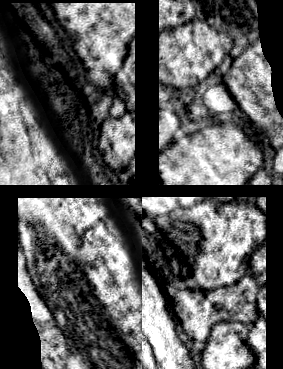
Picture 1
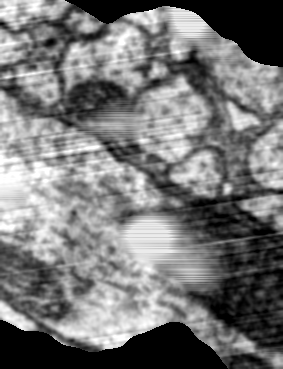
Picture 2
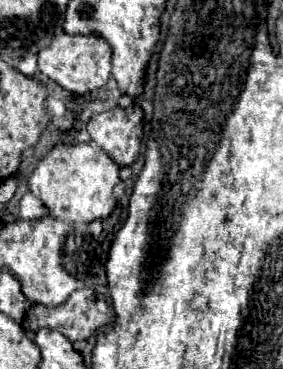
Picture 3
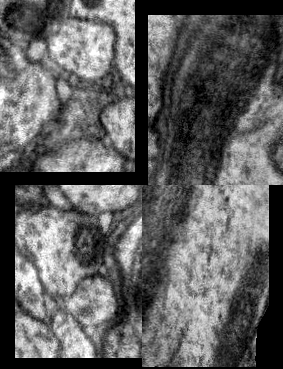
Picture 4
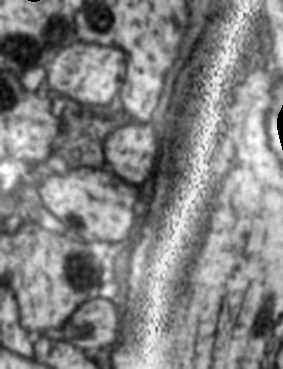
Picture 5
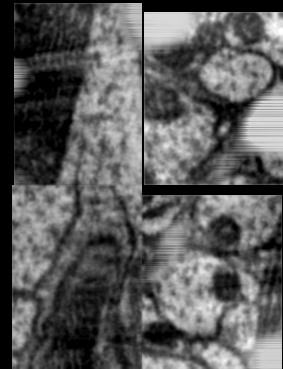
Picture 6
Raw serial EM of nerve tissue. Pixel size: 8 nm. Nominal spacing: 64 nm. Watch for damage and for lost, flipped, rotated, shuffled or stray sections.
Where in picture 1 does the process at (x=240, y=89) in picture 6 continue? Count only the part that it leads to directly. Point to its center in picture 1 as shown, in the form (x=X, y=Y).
(x=185, y=55)

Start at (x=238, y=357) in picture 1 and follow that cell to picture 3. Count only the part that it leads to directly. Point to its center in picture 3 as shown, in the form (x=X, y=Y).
(x=60, y=363)

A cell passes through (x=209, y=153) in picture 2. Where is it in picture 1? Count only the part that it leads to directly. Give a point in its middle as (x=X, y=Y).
(x=120, y=140)

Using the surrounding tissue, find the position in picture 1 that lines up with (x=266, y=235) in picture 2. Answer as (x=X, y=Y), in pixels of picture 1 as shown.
(x=68, y=67)

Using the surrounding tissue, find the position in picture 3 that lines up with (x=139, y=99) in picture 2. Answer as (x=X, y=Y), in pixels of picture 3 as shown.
(x=61, y=212)

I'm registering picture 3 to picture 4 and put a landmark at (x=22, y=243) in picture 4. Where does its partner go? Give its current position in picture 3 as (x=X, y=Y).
(x=4, y=264)

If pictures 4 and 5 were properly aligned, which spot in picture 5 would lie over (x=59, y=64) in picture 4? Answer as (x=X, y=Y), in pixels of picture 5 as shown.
(x=54, y=90)

